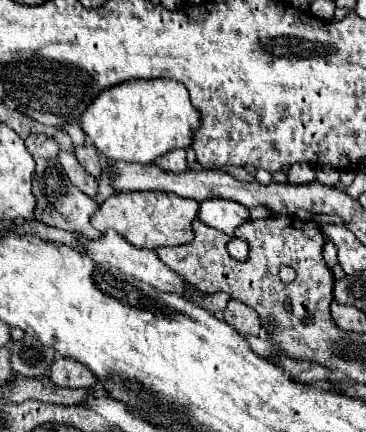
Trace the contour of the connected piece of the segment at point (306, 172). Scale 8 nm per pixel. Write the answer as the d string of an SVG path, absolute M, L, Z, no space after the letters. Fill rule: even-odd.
M305 162L293 164L287 172L287 180L291 184L309 184L315 180L315 166L309 166Z

